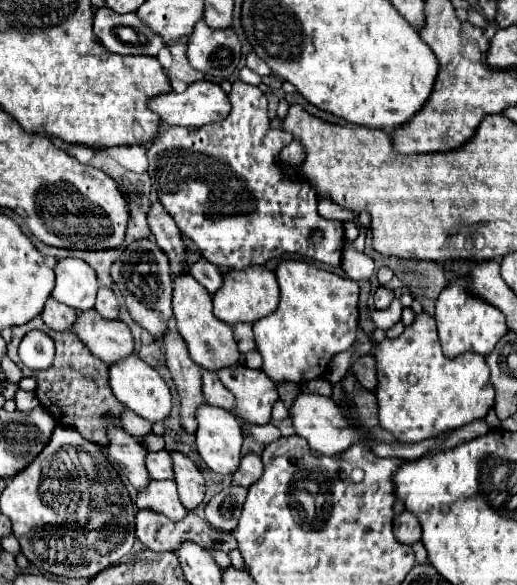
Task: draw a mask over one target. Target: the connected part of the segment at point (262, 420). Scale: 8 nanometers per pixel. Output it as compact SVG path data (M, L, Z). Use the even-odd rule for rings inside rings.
M235 363L217 371L223 385L235 395L239 417L251 425L267 425L271 409L279 399L275 383L261 371Z

